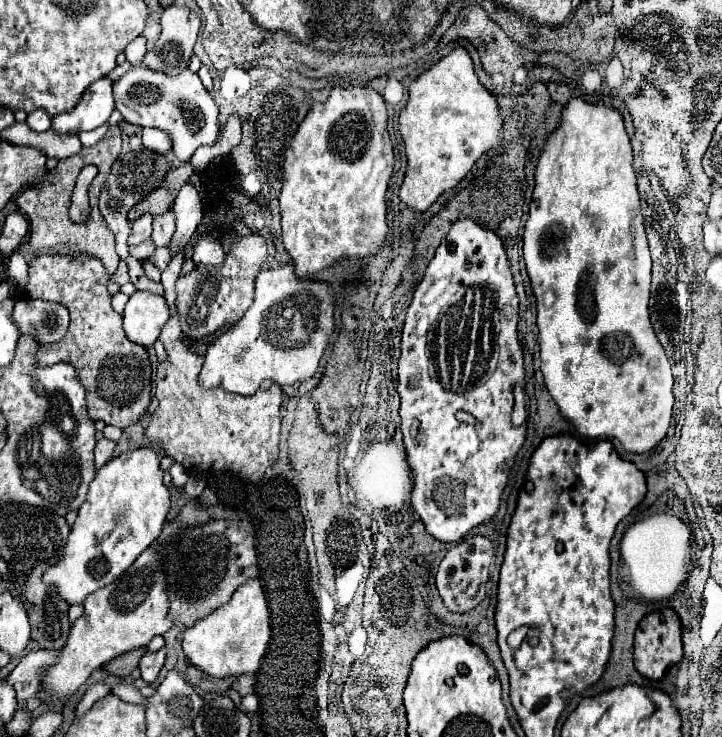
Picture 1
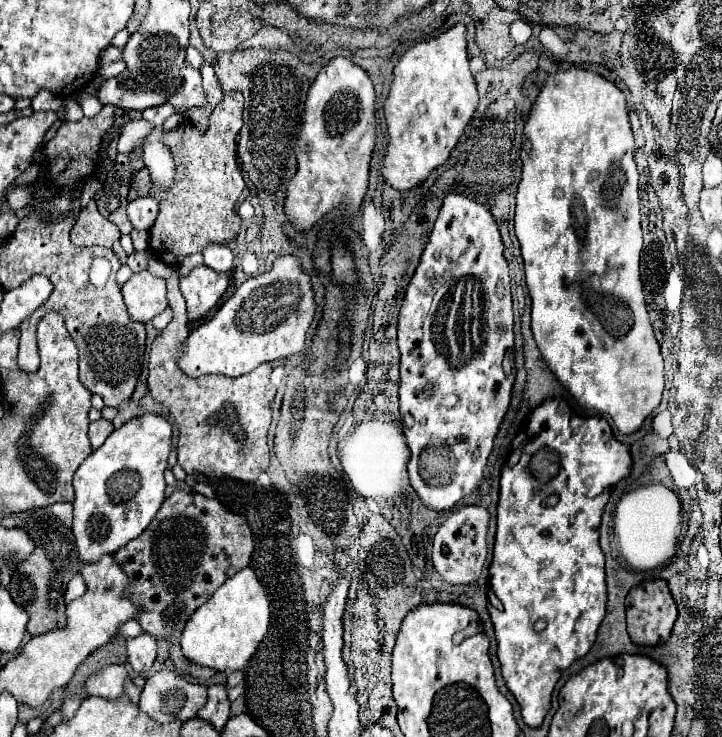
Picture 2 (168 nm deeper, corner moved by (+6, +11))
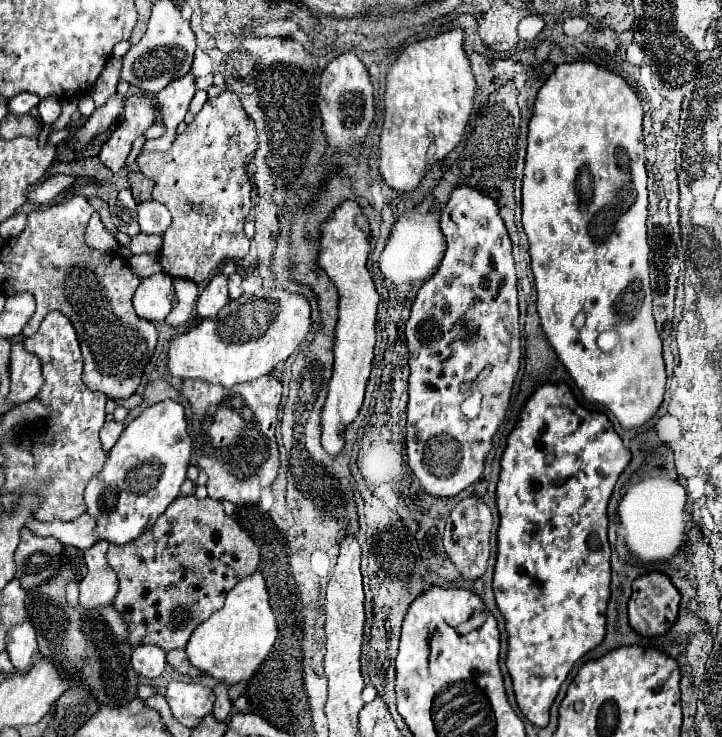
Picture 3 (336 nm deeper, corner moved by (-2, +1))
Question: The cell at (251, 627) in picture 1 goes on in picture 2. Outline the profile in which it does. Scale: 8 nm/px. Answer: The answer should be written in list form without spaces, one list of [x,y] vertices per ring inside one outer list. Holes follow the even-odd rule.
[[[248,567],[230,577],[204,605],[200,605],[188,619],[180,645],[182,653],[204,667],[216,671],[244,669],[250,657],[256,653],[270,625],[270,601],[260,585],[256,573]]]

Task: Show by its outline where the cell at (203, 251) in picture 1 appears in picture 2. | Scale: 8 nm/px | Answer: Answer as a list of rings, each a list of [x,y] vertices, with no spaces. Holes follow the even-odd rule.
[[[208,243],[202,249],[202,257],[208,267],[212,267],[214,271],[220,271],[220,273],[230,271],[234,267],[232,251],[230,251],[230,247],[226,247],[222,243]]]

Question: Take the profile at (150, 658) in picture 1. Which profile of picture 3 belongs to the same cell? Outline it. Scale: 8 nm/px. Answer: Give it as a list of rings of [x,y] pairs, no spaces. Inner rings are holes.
[[[140,645],[138,649],[134,649],[132,667],[138,671],[138,675],[156,679],[166,667],[166,651],[156,645]]]

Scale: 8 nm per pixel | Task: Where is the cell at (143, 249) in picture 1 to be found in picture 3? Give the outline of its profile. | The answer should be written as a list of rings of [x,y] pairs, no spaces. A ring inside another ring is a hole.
[[[144,233],[132,237],[132,241],[126,245],[126,249],[128,249],[130,253],[134,253],[134,255],[136,255],[136,253],[156,255],[160,247],[162,247],[162,237],[158,237],[158,235],[144,235]]]

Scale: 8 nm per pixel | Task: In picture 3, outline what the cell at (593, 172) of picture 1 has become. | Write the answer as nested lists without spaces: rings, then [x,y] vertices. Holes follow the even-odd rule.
[[[590,61],[558,65],[536,95],[522,179],[522,225],[530,239],[542,329],[584,399],[610,411],[622,427],[644,425],[660,407],[666,385],[648,279],[642,117],[640,97],[620,75]]]

